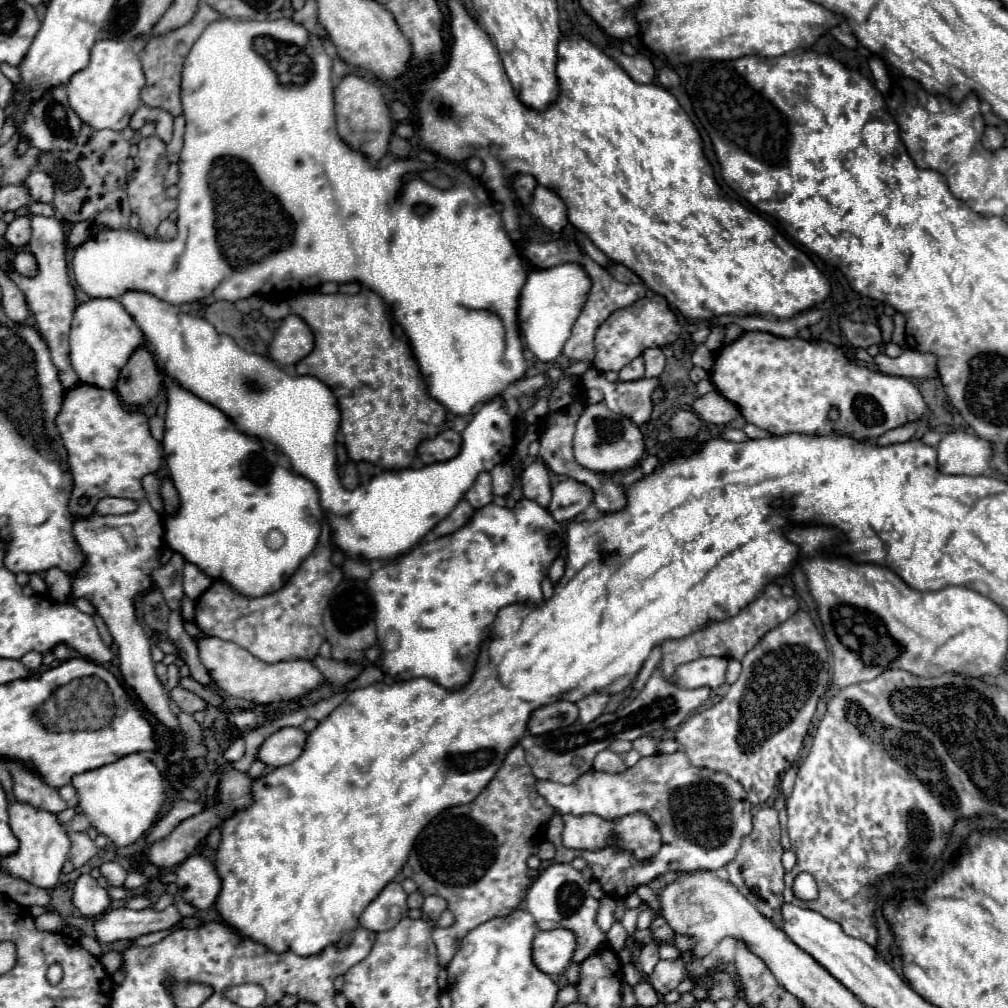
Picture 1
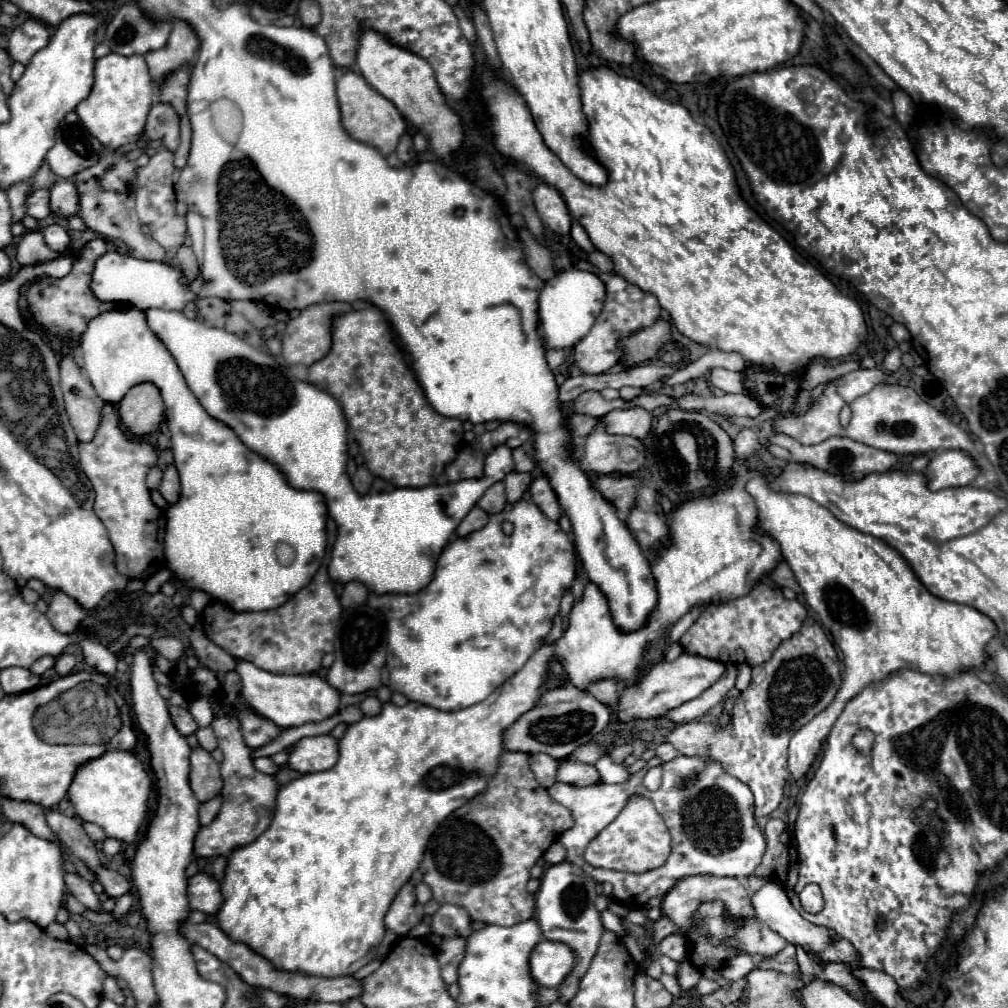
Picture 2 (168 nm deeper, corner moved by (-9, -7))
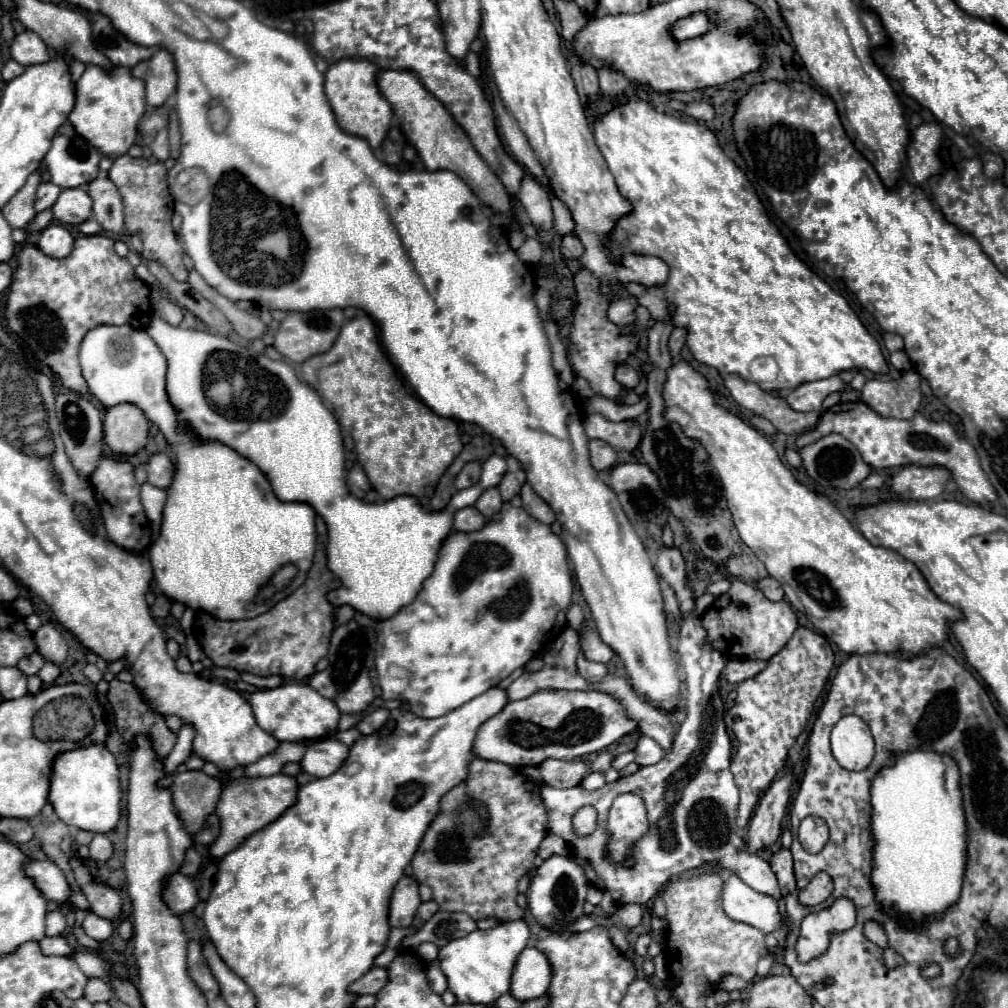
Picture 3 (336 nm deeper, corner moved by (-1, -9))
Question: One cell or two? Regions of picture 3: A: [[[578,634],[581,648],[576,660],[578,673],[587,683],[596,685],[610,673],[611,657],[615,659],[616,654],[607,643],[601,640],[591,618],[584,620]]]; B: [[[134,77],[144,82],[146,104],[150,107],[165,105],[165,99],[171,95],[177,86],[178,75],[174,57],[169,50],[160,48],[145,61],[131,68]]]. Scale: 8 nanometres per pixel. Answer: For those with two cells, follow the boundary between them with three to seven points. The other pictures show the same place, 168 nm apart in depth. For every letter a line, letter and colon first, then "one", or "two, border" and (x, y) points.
A: two, border (580, 654), (588, 660), (609, 665)
B: one

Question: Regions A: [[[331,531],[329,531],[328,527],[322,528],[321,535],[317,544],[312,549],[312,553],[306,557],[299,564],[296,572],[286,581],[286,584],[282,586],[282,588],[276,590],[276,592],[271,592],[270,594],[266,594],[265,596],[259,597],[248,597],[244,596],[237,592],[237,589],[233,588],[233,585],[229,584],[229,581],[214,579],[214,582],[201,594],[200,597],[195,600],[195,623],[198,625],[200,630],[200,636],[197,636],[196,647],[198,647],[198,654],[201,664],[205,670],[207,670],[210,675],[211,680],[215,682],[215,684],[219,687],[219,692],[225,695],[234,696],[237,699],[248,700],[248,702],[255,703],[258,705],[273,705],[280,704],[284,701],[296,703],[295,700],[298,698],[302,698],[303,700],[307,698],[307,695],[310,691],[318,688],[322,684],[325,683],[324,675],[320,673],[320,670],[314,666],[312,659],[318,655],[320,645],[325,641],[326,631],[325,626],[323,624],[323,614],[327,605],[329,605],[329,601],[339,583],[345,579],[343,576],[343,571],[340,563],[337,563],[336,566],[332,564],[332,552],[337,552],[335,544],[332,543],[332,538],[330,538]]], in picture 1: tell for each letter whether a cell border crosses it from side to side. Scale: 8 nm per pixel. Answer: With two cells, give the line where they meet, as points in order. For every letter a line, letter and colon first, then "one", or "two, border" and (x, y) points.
A: two, border (200, 633), (233, 641), (268, 663), (297, 658), (310, 661)

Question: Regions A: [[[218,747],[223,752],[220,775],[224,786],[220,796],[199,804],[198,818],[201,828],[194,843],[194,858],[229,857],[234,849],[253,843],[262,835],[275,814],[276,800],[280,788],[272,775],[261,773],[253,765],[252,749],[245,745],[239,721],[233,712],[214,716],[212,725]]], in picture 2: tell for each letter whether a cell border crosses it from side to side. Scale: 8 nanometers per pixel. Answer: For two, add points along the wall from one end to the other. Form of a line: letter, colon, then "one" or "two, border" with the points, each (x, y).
A: two, border (221, 795), (221, 804), (215, 818), (210, 823), (202, 826)

